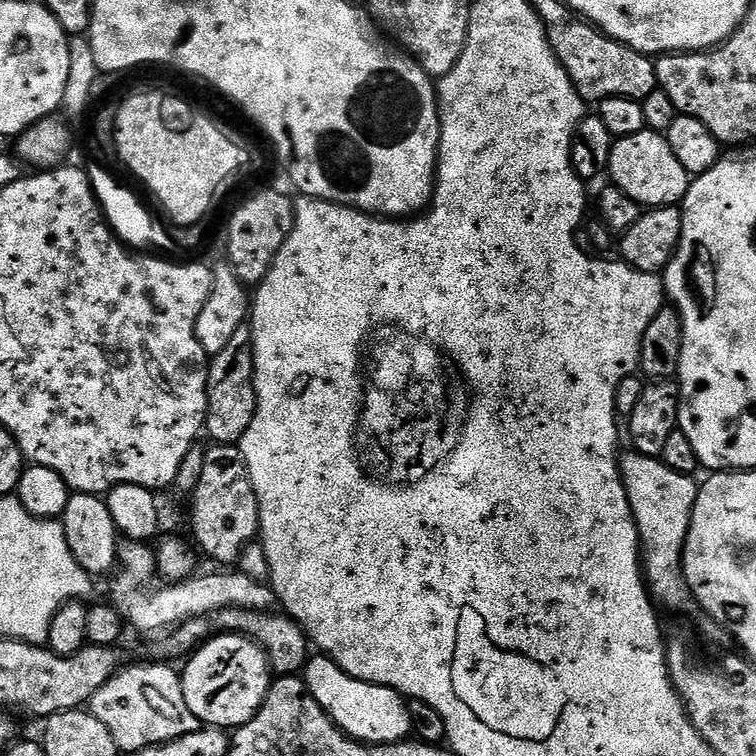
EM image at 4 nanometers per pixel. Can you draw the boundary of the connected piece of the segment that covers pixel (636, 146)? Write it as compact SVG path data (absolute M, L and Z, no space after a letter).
M651 130L621 136L613 143L607 175L612 176L611 183L620 188L622 194L629 196L644 210L679 205L690 183L682 162L678 162L678 158L674 158L674 150L670 150L667 135Z

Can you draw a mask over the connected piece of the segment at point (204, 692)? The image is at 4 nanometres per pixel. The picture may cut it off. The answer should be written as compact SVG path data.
M216 634L205 639L191 653L188 665L180 672L180 685L182 686L182 698L186 698L186 706L190 706L190 714L200 721L201 725L221 730L235 730L241 728L262 706L268 689L272 686L274 673L268 665L267 654L253 642L249 636L239 634Z

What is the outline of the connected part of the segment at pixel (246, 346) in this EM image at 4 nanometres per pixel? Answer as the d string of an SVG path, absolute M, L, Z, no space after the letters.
M245 326L235 332L228 345L211 357L208 366L208 414L204 417L206 436L216 444L239 445L250 430L256 413L256 367L252 349L252 330Z

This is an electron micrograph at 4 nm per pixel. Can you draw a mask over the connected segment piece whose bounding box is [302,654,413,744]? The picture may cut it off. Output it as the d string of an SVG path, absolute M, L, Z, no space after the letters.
M316 654L302 669L307 695L313 696L328 717L348 736L361 744L399 744L413 735L409 701L386 686L355 680L341 670L330 657Z

